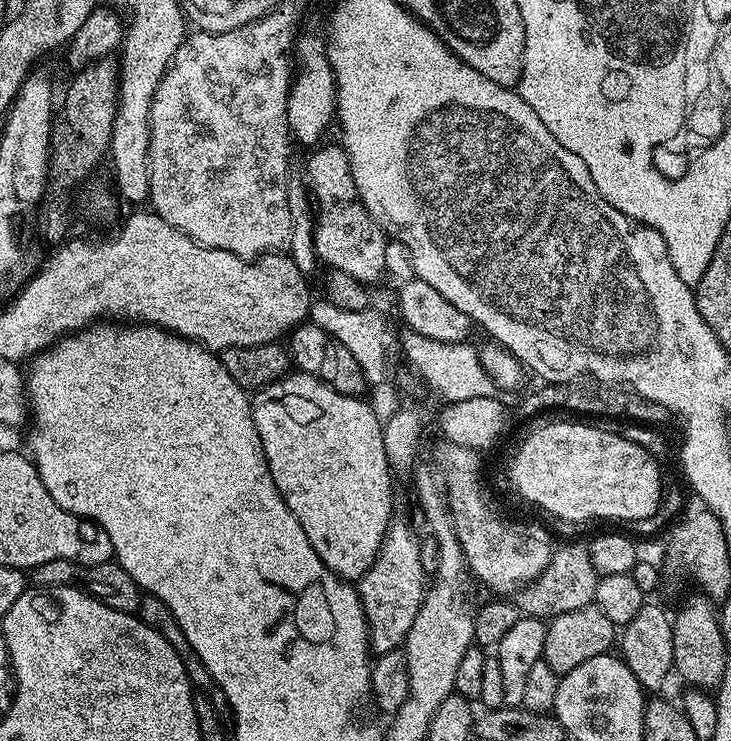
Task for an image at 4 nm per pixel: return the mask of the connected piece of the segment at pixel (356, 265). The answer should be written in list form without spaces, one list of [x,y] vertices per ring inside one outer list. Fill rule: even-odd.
[[[339,143],[317,147],[308,160],[306,187],[314,209],[314,246],[321,265],[342,270],[350,278],[369,286],[384,276],[388,264],[389,237],[372,221],[371,214],[361,202],[354,178],[350,174],[348,155]]]

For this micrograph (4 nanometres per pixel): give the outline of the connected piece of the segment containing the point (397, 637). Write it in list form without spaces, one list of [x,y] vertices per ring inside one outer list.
[[[400,514],[393,515],[375,562],[358,581],[358,591],[369,626],[368,643],[371,651],[379,654],[400,648],[410,634],[410,626],[414,626],[414,618],[418,618],[426,591],[424,564],[420,561],[420,540]]]

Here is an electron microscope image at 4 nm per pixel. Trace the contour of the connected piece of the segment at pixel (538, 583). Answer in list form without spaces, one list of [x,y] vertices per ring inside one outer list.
[[[583,543],[564,544],[561,548],[559,545],[539,578],[519,589],[519,611],[537,618],[551,618],[566,614],[570,610],[582,610],[595,601],[597,583],[598,573],[587,547]]]

